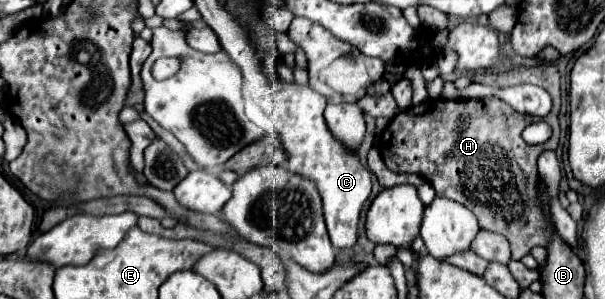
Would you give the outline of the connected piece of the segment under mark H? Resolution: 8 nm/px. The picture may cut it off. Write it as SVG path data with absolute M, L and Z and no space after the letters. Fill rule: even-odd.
M539 64L539 66L517 66L505 72L479 72L471 76L473 82L493 88L505 88L505 86L517 86L517 84L535 84L545 88L553 98L553 108L547 116L535 118L529 114L515 112L507 102L501 98L489 96L489 98L469 98L469 100L445 100L445 98L427 98L419 106L409 106L401 110L397 116L391 118L389 126L379 138L379 152L383 162L393 172L415 172L423 176L439 196L451 198L455 202L461 202L463 206L471 208L471 212L477 216L479 226L497 234L503 234L511 244L511 258L521 260L525 254L531 252L533 246L547 246L547 220L535 206L535 178L537 178L537 156L547 148L555 150L559 144L559 72L555 64ZM543 120L551 126L553 136L545 144L527 144L521 136L525 126L531 122Z

